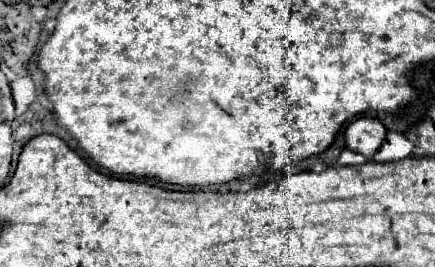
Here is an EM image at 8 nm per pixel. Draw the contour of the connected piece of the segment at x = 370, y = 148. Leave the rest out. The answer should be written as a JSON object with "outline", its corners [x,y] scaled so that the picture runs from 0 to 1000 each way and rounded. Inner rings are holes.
{"outline":[[[825,438],[807,453],[793,483],[793,543],[830,581],[857,581],[885,521],[890,483],[871,446],[857,438]]]}

